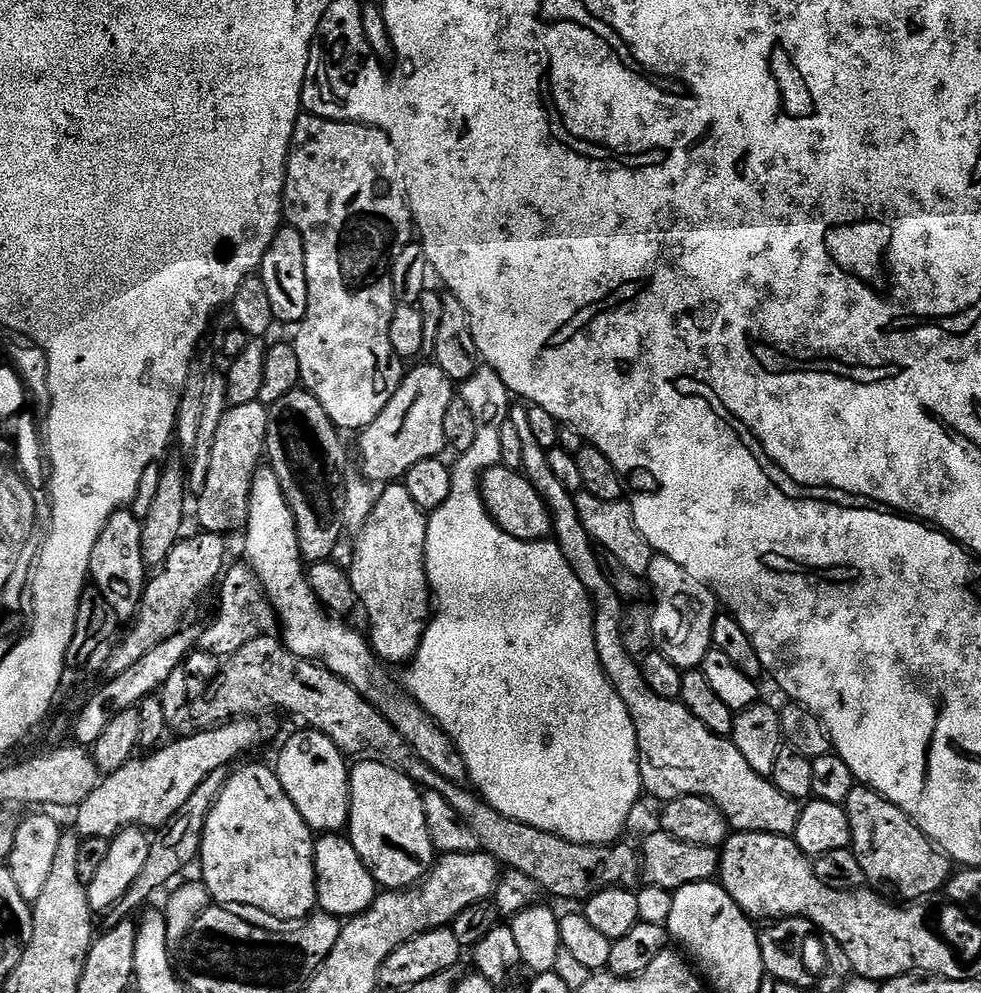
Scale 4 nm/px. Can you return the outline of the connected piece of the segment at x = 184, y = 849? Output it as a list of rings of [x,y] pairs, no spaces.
[[[228,768],[214,770],[214,774],[210,774],[206,778],[206,782],[202,782],[202,786],[198,786],[198,790],[194,790],[194,794],[190,794],[190,802],[186,802],[186,806],[182,806],[182,810],[178,810],[172,823],[155,833],[154,839],[151,841],[150,858],[146,858],[146,866],[142,866],[142,874],[138,874],[138,878],[134,878],[134,886],[130,886],[128,893],[107,913],[108,928],[114,928],[123,920],[129,919],[134,914],[131,912],[139,913],[145,907],[144,902],[150,899],[163,884],[170,883],[191,860],[193,863],[199,857],[200,843],[208,812],[224,788],[225,782],[228,781],[229,775]]]

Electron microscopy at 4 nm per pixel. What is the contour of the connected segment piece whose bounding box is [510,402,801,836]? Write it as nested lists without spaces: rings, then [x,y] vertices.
[[[513,403],[510,408],[510,419],[514,422],[518,435],[522,437],[523,474],[532,483],[534,490],[538,490],[538,494],[542,494],[542,498],[550,510],[554,543],[562,550],[562,554],[574,570],[578,582],[582,582],[582,586],[592,597],[596,653],[602,662],[602,670],[606,674],[606,678],[616,688],[622,702],[626,702],[628,713],[634,722],[636,745],[640,751],[640,783],[643,791],[647,795],[649,792],[650,795],[657,796],[660,802],[667,802],[679,796],[701,796],[720,807],[722,814],[735,831],[769,832],[779,836],[792,836],[798,826],[801,805],[775,788],[771,779],[754,774],[754,770],[750,770],[749,764],[746,763],[746,758],[742,758],[742,754],[738,754],[738,750],[732,745],[731,739],[706,730],[706,726],[702,726],[702,722],[698,722],[698,718],[694,718],[694,714],[690,714],[690,710],[686,710],[686,706],[681,704],[679,700],[662,698],[658,694],[654,694],[654,690],[650,690],[650,686],[646,686],[637,657],[632,657],[635,655],[624,644],[626,600],[618,594],[611,584],[608,572],[604,569],[601,553],[598,551],[597,545],[592,543],[590,534],[586,534],[586,526],[582,526],[582,518],[578,515],[575,495],[570,490],[566,490],[566,486],[562,486],[562,481],[550,470],[547,451],[542,446],[538,446],[538,441],[534,438],[528,417],[528,408],[523,403]]]

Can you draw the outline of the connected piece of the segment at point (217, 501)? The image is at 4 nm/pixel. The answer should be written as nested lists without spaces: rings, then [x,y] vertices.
[[[255,400],[246,406],[231,406],[222,414],[218,434],[214,434],[214,450],[210,450],[210,470],[194,500],[196,520],[203,531],[229,534],[248,527],[252,479],[266,456],[268,410],[269,405]]]

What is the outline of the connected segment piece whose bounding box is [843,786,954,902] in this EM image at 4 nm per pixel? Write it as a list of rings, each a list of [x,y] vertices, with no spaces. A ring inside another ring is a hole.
[[[867,786],[852,788],[843,806],[850,818],[850,847],[871,883],[873,880],[897,888],[906,899],[912,900],[908,902],[920,902],[916,900],[932,896],[947,885],[954,872],[953,861],[898,806]]]

